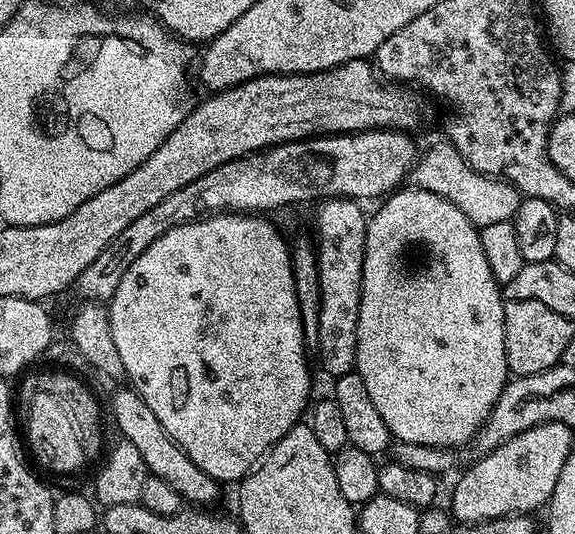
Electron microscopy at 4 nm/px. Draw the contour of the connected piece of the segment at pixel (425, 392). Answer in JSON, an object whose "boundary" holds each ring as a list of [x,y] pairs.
{"boundary":[[[407,187],[392,192],[382,202],[384,205],[375,214],[373,212],[370,214],[367,223],[363,278],[361,279],[361,307],[357,319],[355,367],[361,379],[365,379],[365,388],[368,389],[377,411],[381,414],[381,419],[385,419],[385,427],[389,427],[392,438],[396,442],[444,447],[466,446],[477,430],[487,422],[487,416],[493,411],[503,386],[509,380],[509,370],[505,359],[505,335],[503,334],[503,294],[499,282],[493,279],[493,271],[489,271],[485,251],[481,251],[481,239],[476,225],[456,205],[449,203],[441,195],[418,187],[405,188]]]}

